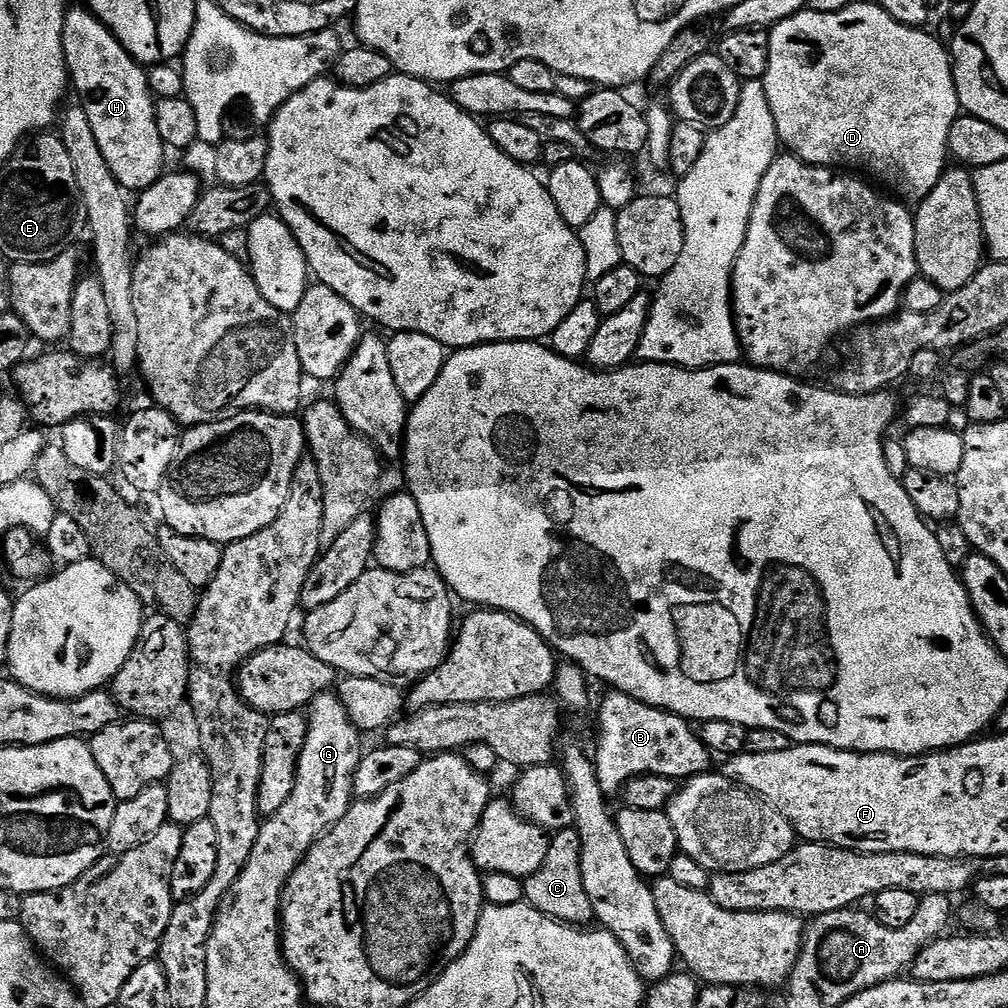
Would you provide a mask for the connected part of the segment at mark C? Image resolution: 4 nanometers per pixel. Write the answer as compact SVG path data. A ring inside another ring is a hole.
M575 827L564 828L549 839L546 856L540 869L530 874L523 881L527 903L537 908L542 914L552 916L555 920L563 920L573 926L588 926L593 923L592 903L586 894L586 886L582 886L582 870L580 866L580 839Z

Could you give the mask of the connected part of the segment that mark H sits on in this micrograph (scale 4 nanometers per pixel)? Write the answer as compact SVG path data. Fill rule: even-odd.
M87 6L69 7L64 16L62 46L71 87L81 96L77 97L86 110L86 118L90 118L106 166L124 188L149 188L165 171L166 145L162 134L158 134L156 100L148 85L148 72Z

